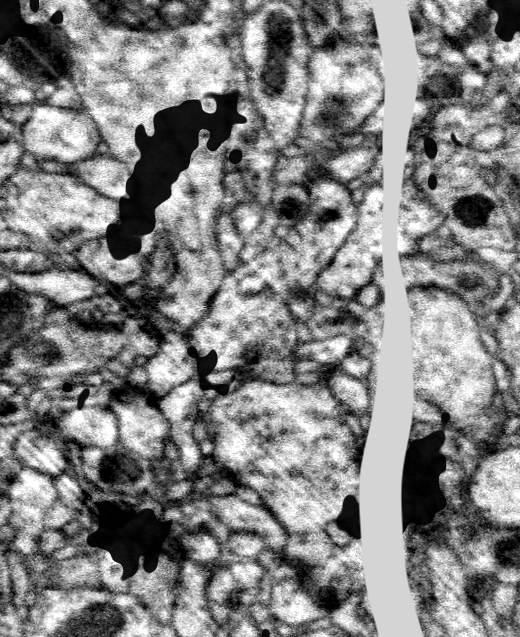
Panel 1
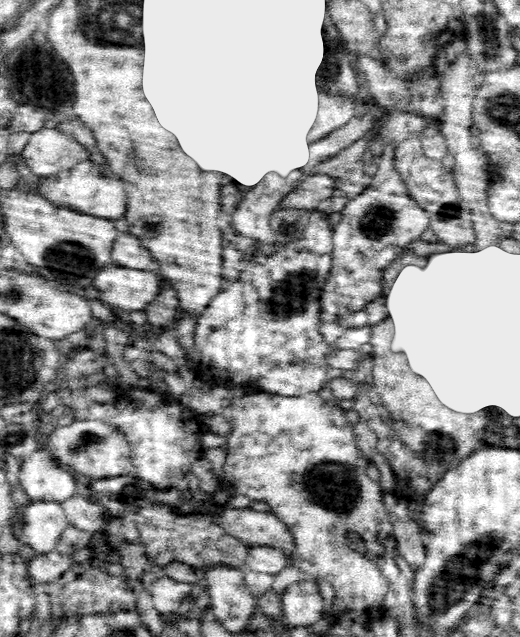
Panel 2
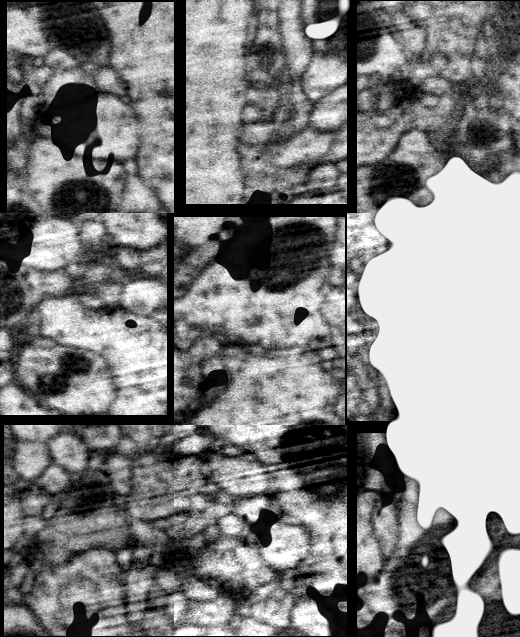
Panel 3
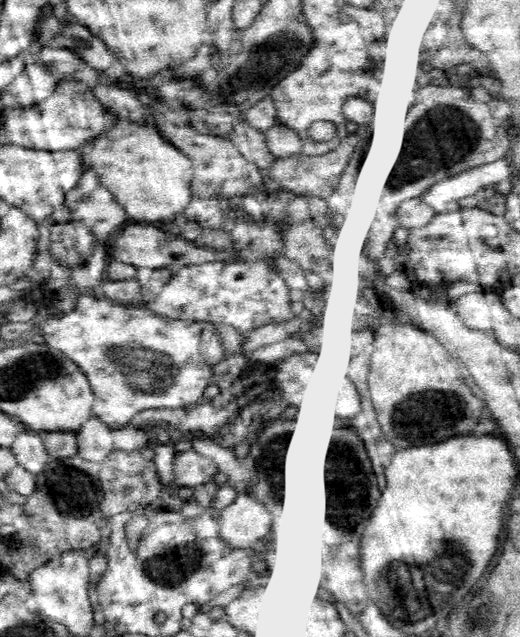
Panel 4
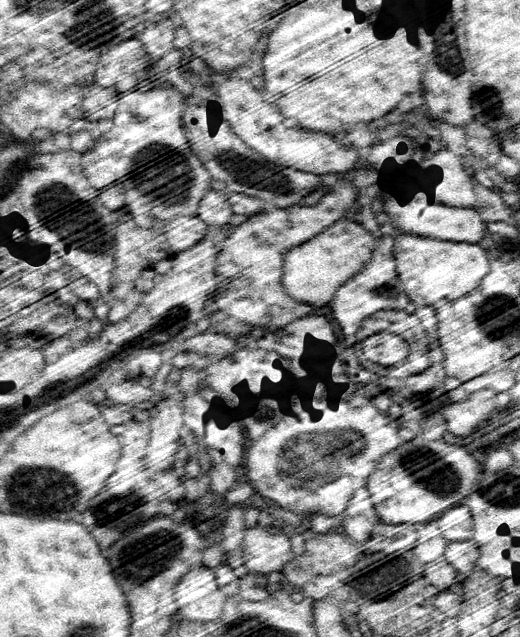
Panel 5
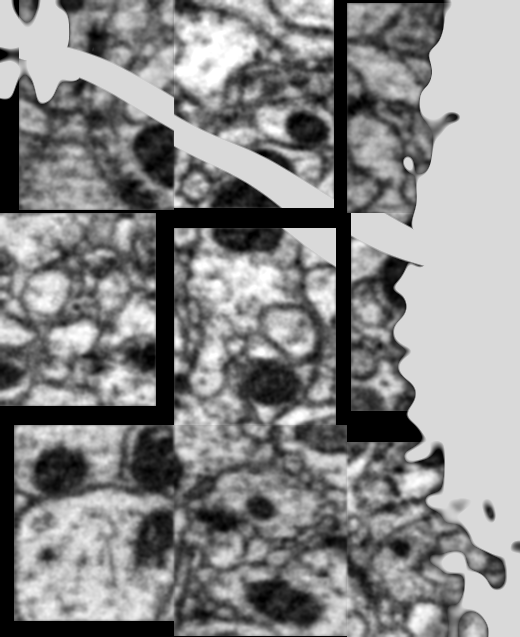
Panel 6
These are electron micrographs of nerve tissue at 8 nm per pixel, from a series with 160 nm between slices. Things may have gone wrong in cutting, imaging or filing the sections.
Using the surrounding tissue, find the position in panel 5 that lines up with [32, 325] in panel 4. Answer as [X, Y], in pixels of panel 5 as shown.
[422, 418]

